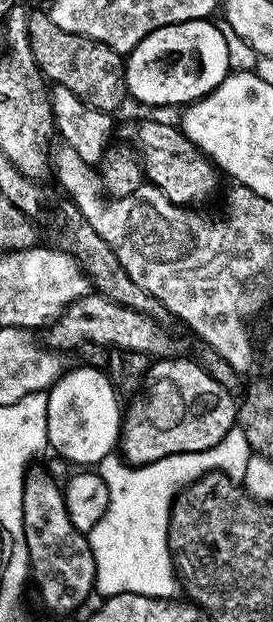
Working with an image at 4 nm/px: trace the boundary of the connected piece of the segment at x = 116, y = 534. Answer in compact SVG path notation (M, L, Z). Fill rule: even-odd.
M235 425L228 431L223 441L209 450L173 454L171 457L137 466L124 462L116 452L103 457L103 461L97 465L97 472L107 484L108 507L95 528L87 533L92 547L92 556L95 557L96 594L108 597L119 593L139 593L141 596L153 596L156 599L176 598L180 594L181 585L177 580L173 555L169 549L169 517L174 500L184 488L211 471L221 471L232 479L241 480L244 470L247 469L250 454L243 431Z

